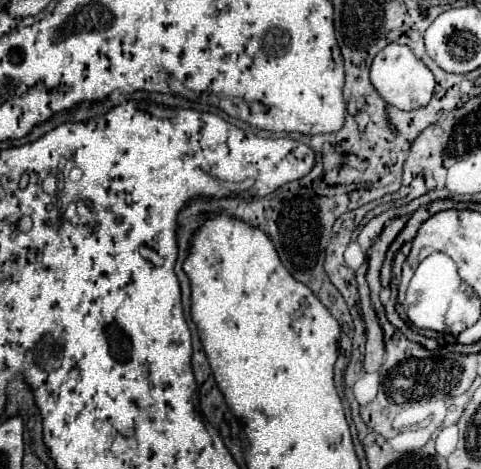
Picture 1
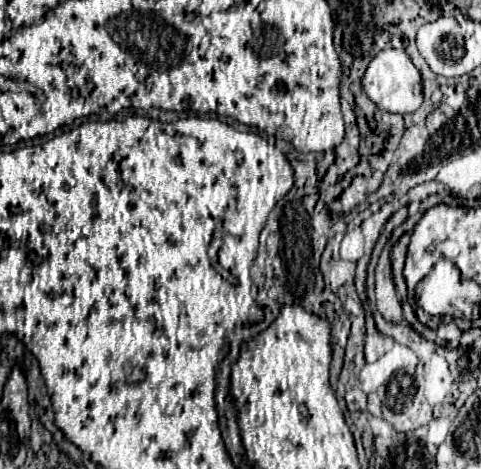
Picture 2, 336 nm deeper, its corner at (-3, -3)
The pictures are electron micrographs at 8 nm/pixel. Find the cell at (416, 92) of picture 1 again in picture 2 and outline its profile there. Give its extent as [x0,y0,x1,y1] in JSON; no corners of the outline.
[364,49,424,113]

